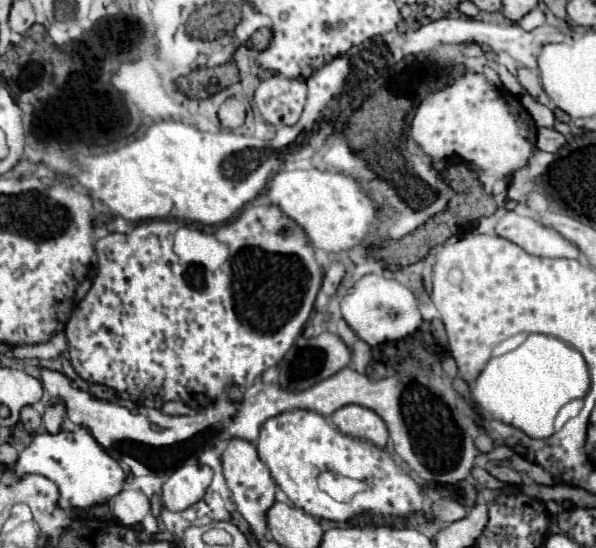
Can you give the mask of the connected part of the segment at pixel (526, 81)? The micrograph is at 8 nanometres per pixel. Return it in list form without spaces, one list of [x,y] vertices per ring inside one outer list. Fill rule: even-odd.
[[[519,67],[517,69],[517,79],[519,79],[519,83],[523,85],[523,89],[531,95],[531,97],[535,97],[535,99],[539,99],[541,103],[549,103],[549,99],[545,97],[545,93],[543,93],[543,85],[541,85],[541,79],[539,79],[539,75],[537,73],[533,73],[531,69],[527,69],[527,67]]]

